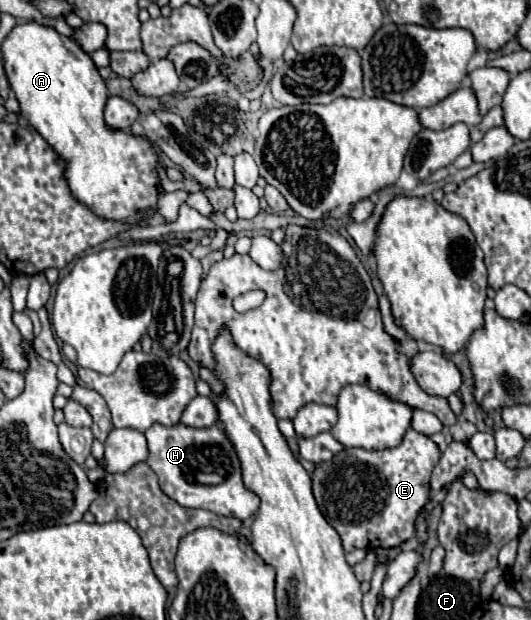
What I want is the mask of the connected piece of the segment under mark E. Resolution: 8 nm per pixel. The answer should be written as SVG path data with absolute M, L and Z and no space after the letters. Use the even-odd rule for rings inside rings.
M408 429L400 445L382 451L344 449L332 461L318 463L312 473L316 503L326 521L342 537L344 549L398 547L414 537L414 521L428 501L428 481L440 459L438 447L422 433ZM344 515L352 515L344 519ZM362 515L374 515L366 519Z

